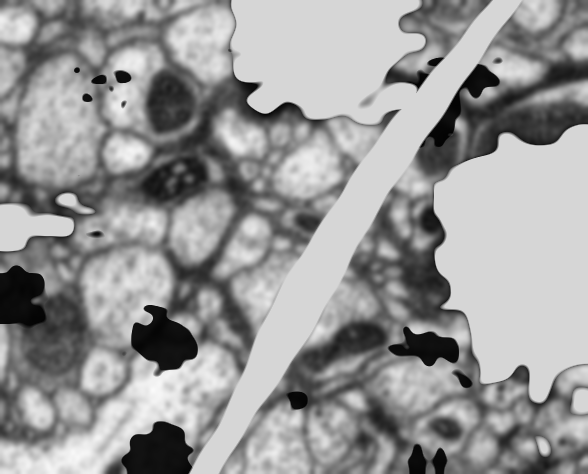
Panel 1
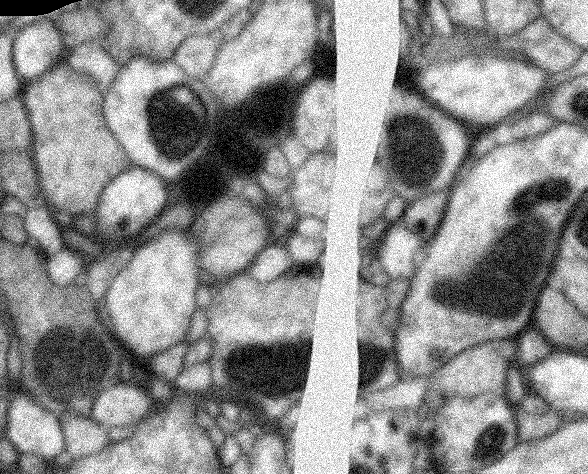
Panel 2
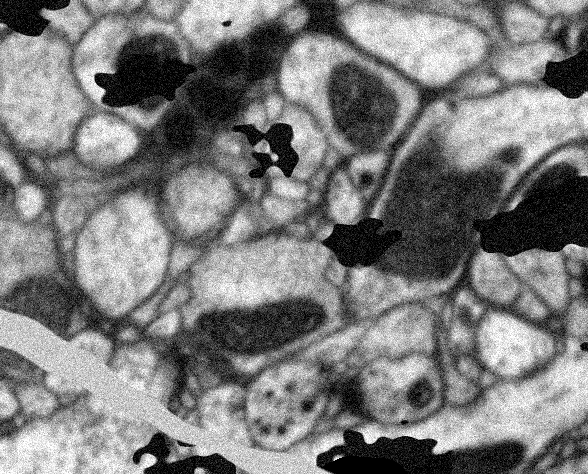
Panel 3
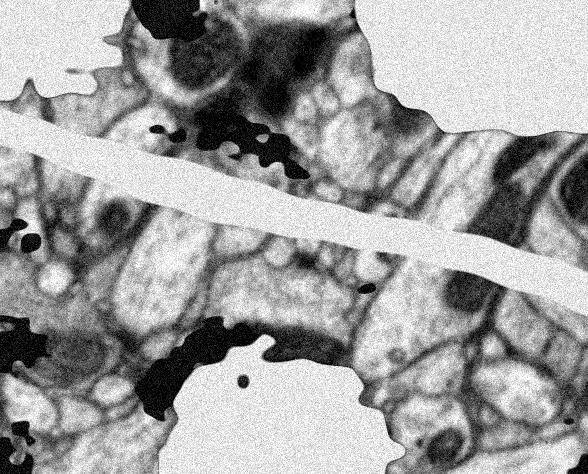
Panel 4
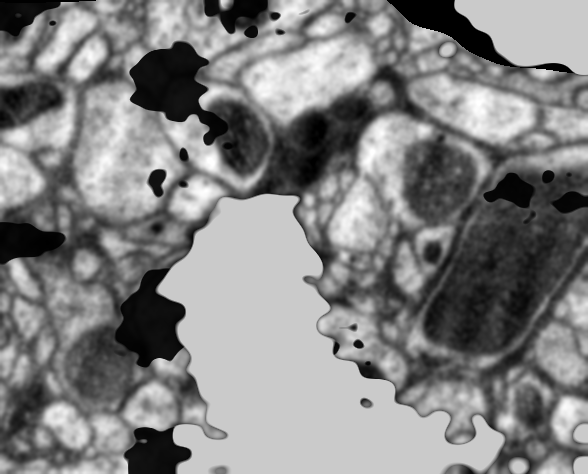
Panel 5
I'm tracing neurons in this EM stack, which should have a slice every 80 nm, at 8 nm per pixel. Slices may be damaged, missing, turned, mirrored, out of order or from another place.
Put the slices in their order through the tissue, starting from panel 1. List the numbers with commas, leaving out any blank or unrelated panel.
1, 5, 3, 2, 4

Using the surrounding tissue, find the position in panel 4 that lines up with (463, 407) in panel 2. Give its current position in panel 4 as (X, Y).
(418, 410)

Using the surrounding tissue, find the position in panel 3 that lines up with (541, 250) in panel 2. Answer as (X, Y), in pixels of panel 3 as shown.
(480, 211)

